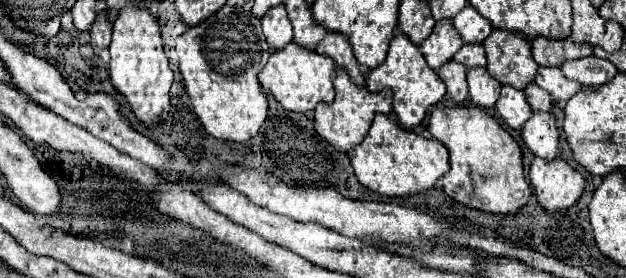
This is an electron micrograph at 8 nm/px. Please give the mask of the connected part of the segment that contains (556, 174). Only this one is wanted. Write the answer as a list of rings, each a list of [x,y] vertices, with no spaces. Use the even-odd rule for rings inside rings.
[[[535,158],[529,168],[529,182],[541,208],[551,214],[571,208],[585,186],[583,176],[561,158],[551,162]]]

